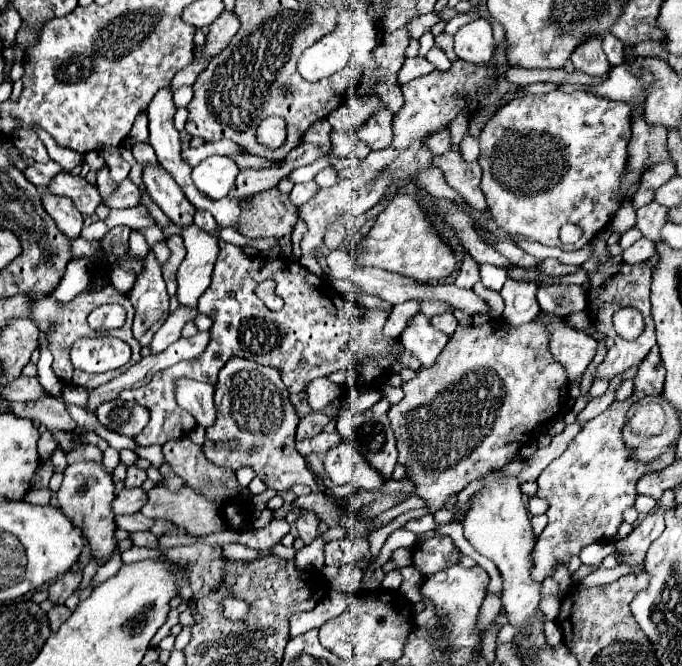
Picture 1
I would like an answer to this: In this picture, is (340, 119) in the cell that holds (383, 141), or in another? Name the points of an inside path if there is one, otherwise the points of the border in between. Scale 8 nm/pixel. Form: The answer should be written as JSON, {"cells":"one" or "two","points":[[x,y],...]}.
{"cells":"two","points":[[356,131],[365,123],[365,120],[368,120],[373,114],[375,114],[375,112],[378,112],[380,110],[380,107],[383,107],[384,105]]}

